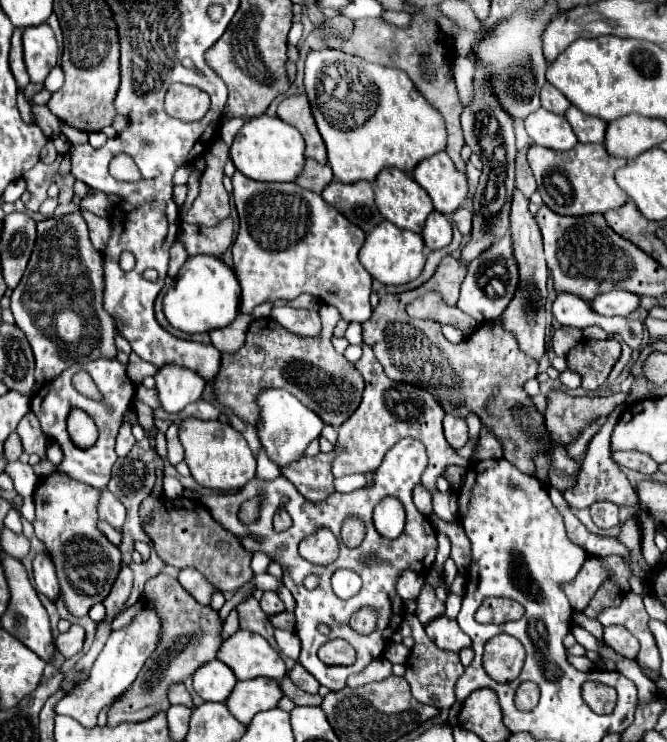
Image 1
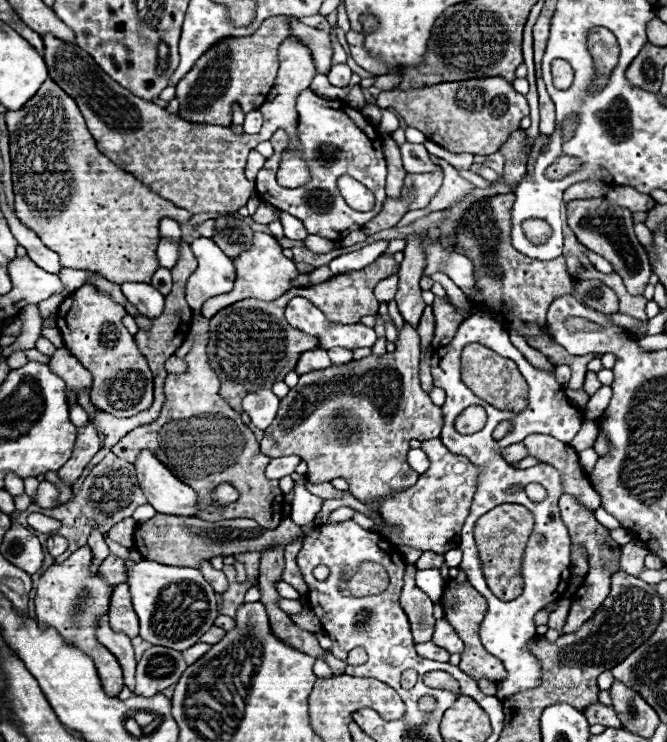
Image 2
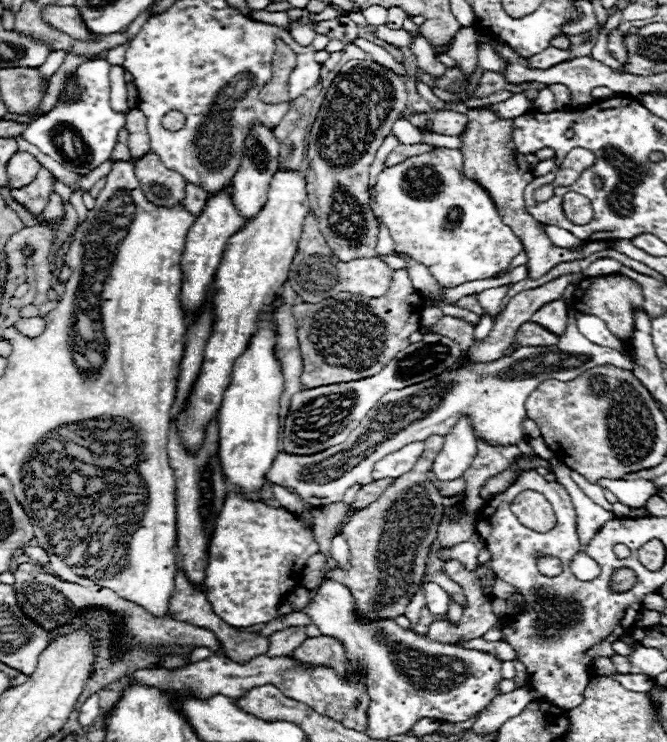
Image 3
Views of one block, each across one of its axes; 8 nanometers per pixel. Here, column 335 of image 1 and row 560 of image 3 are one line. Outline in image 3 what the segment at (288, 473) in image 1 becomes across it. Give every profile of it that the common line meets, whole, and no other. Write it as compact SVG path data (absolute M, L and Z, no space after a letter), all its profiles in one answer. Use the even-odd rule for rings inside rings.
M450 560L444 564L444 572L462 588L462 592L466 594L466 608L462 612L462 618L454 624L450 620L436 620L428 626L428 632L426 632L426 638L428 640L440 640L442 644L456 644L460 640L472 640L472 638L480 638L484 636L492 626L496 626L498 622L498 616L492 612L492 600L494 600L494 594L492 594L492 586L494 586L494 570L492 570L492 564L486 562L486 564L480 564L476 570L468 570L464 568L464 564L460 564L458 560Z

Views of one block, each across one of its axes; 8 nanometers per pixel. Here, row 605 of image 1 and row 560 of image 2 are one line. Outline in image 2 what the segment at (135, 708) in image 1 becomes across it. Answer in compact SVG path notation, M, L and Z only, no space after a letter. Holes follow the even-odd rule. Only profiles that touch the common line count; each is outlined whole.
M156 514L148 522L138 524L134 534L134 546L146 560L154 560L160 564L174 564L174 566L188 566L198 568L202 560L210 560L216 554L222 556L234 556L240 552L250 550L262 550L270 544L290 544L298 536L298 526L290 518L282 518L280 526L274 530L260 528L254 524L254 520L248 518L234 518L234 520L222 520L218 524L204 522L194 516L168 516L168 514Z

